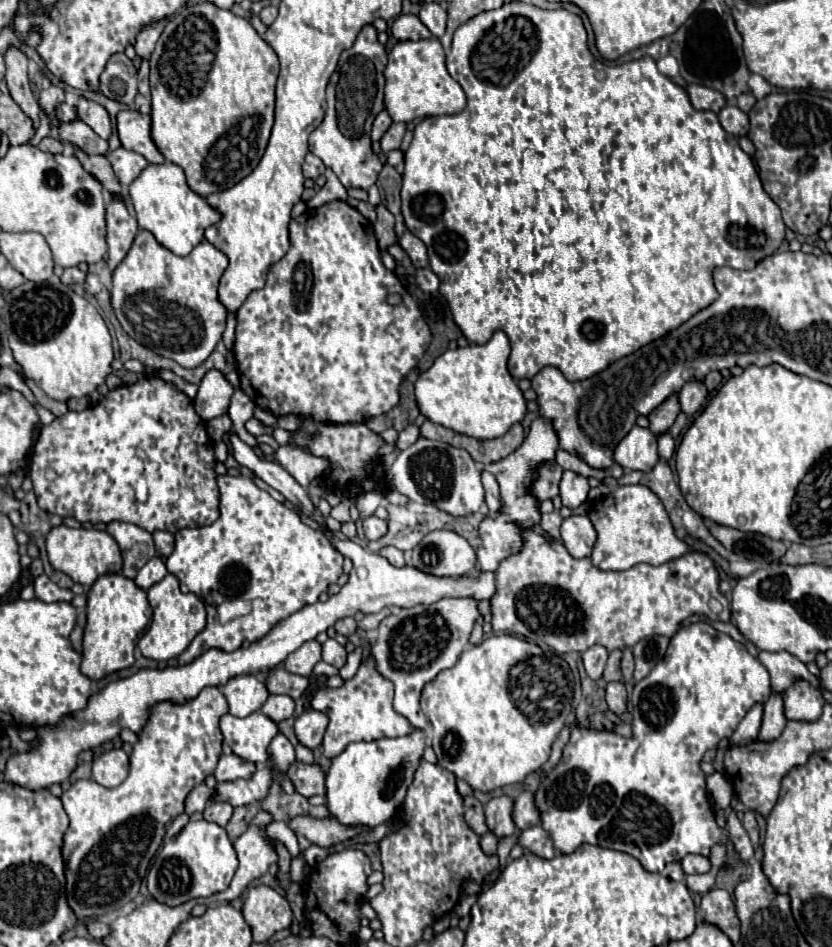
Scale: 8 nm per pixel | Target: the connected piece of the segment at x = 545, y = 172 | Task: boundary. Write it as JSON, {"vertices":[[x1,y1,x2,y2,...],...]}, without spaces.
{"vertices":[[508,2,504,4,502,8,498,10,488,10,488,12,482,12,474,18,470,18,468,22,464,22,456,32,454,32,454,40,452,40,452,50,450,54,446,56,446,68,450,72,450,76,462,86,462,90,466,92,466,108,460,112,460,114,452,114,452,116,432,116,432,118,424,118,422,122,416,124,414,128,414,138,410,142,410,148,406,150,404,154,404,162,406,162,406,168,404,168,404,174,402,174,402,192,400,192,400,198,402,198,402,216,404,216,404,222,408,226,408,230,418,236,426,248,428,248,428,258,430,258,430,268,432,272,436,272,436,276,440,278,440,294,446,298,448,302,448,308,452,312,452,318,454,322,458,324,458,328,462,330,462,334,468,338,468,342,472,344,486,344,490,340,490,336,496,332,496,330,504,330,510,338,510,344,512,344,512,354,510,354,510,368,508,372,512,374,512,378,520,380,520,378,532,378,536,376,544,366,556,366,570,382,576,382,576,380,586,380,598,372,602,372,604,368,608,368,612,362,636,352,638,348,646,346,648,342,654,342,658,340,660,336,668,334,670,330,678,328,680,324,684,324,688,318,692,318,696,312,700,312,702,308,710,306,714,300,716,300,716,288,714,288,714,280,712,280,712,272,714,268,720,266,730,266,731,268,742,268,742,270,752,270,760,260,764,260,766,256,774,254,784,236,786,236,786,226,782,222,782,214,780,214,780,208,770,200,770,196,764,192,762,188,762,182,758,178,758,172,756,172,756,166,752,162,752,158,748,154,742,152,742,148,738,146,736,138,732,134,728,134,720,122,718,122,718,116,712,112,712,110,696,110,692,108,690,104,690,98,686,94,684,88,676,86,668,76,660,74,658,68,656,68,656,62,650,58,650,56,644,56,640,60,634,60,630,64,622,64,622,66,606,66,598,60,594,60,594,56,590,54,588,46,586,46,586,30,582,26,582,20,580,16,564,10,564,8,558,8,558,10,542,10,542,8,536,8,532,4,524,4,524,2]]}

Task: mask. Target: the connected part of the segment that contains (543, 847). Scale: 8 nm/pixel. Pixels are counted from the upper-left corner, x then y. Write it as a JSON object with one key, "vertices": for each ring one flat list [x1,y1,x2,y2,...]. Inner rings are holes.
{"vertices":[[536,826,536,828,528,828,520,834,520,840,518,840,526,850,542,856,542,858,554,858,556,854,556,848,552,844,552,838,550,834,542,828,542,826]]}

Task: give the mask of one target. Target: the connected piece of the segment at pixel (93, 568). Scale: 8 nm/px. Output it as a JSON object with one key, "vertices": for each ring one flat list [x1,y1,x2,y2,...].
{"vertices":[[60,524,60,526,52,528,46,536,46,552,48,552,48,560,54,570,66,572,74,582,84,584,84,586,92,586,98,576,110,574,110,572,120,572,120,568,122,568,120,548,112,540,112,536,108,536,108,532,86,530,86,528,74,530,74,528]]}

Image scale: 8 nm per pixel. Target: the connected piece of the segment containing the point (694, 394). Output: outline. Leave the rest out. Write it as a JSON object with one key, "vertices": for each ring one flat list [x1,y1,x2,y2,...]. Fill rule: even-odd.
{"vertices":[[692,380,684,384,680,390,680,406,682,412,686,412,688,416,696,414,706,404,706,400,708,400,708,390,702,380]]}

